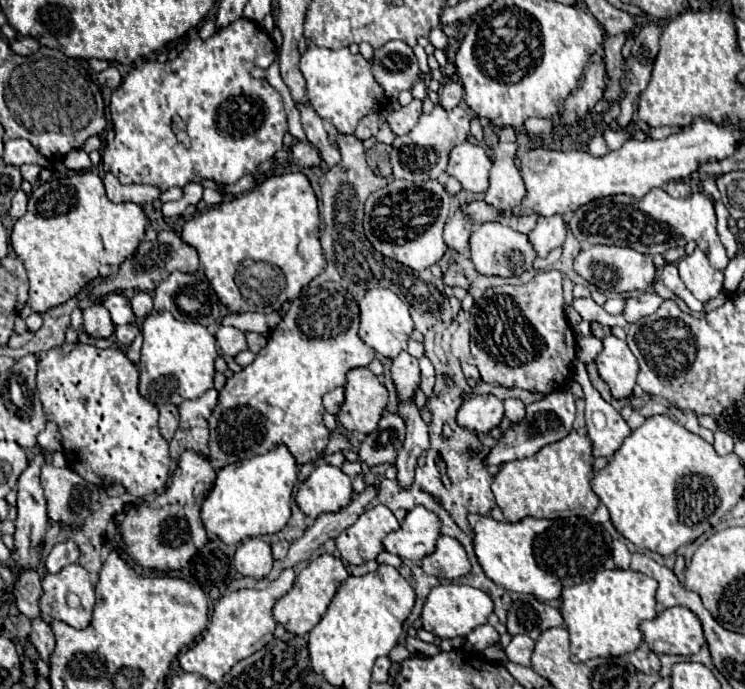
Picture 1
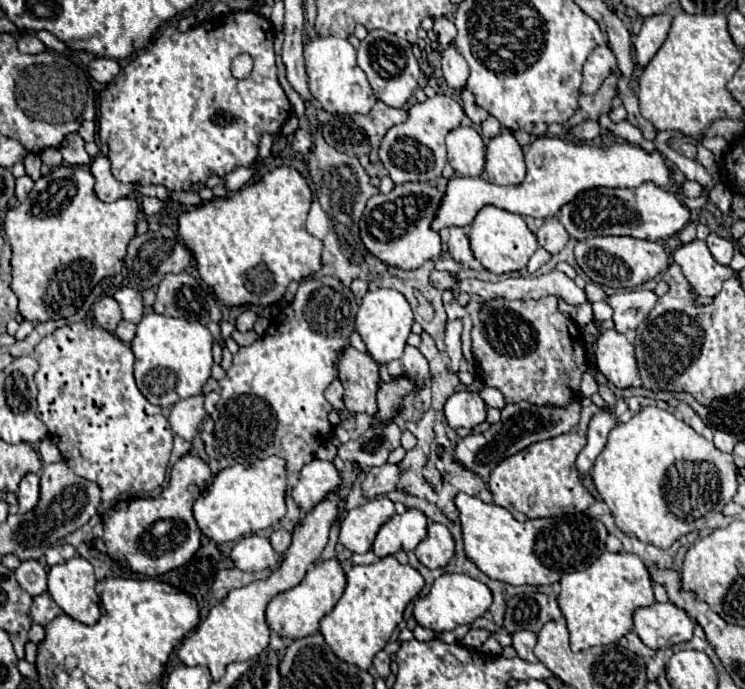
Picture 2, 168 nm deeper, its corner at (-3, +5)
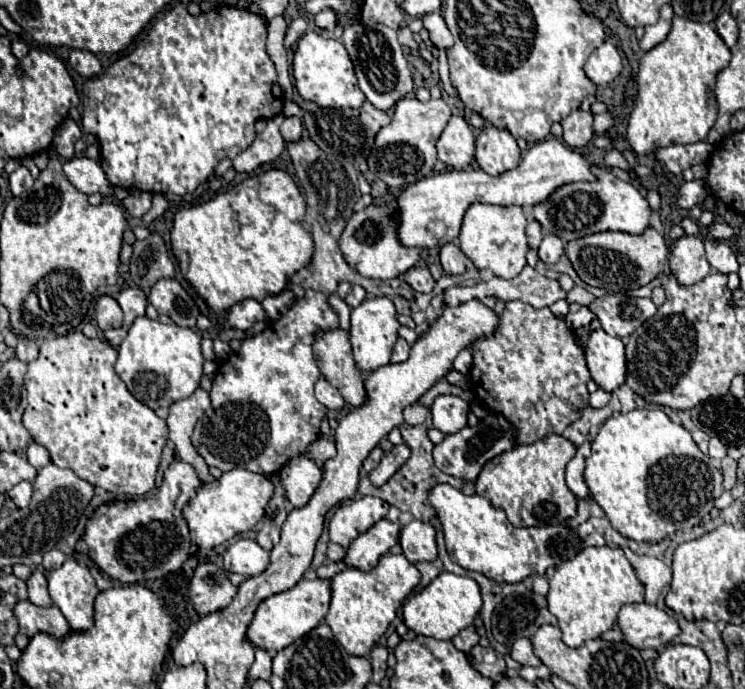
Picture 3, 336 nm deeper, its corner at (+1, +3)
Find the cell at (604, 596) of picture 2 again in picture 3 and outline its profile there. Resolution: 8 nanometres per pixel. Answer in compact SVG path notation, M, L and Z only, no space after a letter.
M609 545L581 549L575 559L563 561L555 569L549 585L549 611L557 617L559 629L563 631L563 643L567 647L581 647L585 641L597 639L615 625L621 605L643 603L645 599L645 587L637 579L623 549Z

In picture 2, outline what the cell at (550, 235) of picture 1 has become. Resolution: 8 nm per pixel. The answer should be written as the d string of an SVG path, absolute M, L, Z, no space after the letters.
M549 217L545 219L545 223L539 227L537 231L537 241L539 245L549 251L551 255L559 253L565 243L569 241L569 233L563 229L563 225L559 225L559 219L557 217Z

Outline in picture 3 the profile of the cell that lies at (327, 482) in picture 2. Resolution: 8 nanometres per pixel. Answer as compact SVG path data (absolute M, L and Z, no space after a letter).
M305 455L291 459L287 467L279 471L279 475L285 485L287 499L293 503L293 507L303 507L311 499L323 477L321 469Z

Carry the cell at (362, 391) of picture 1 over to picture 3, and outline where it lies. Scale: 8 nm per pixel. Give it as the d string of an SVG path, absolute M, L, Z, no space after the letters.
M341 327L331 331L317 331L313 341L313 355L317 359L321 375L339 389L339 393L351 407L365 403L363 379L353 361L347 331L343 331Z

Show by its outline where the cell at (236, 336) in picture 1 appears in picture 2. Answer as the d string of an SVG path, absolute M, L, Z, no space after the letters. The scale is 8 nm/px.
M245 311L245 313L241 313L241 315L237 317L237 331L241 331L241 333L251 331L255 319L257 319L257 313L253 313L253 311Z

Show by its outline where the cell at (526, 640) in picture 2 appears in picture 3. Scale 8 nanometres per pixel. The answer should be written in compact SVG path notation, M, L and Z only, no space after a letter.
M521 637L513 643L511 647L511 657L515 661L519 661L521 665L531 665L531 667L539 667L541 665L541 659L533 653L533 647L531 647L531 641Z

